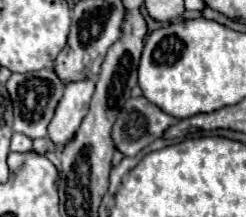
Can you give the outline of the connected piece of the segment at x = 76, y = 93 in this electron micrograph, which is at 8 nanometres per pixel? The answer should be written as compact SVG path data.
M70 82L64 90L62 100L48 124L48 138L54 142L56 152L62 152L74 138L84 116L88 114L94 82Z

